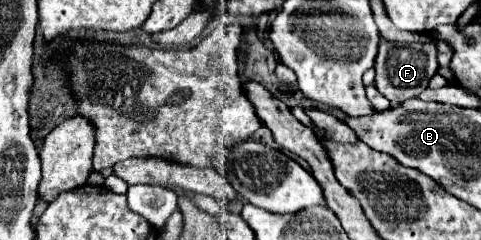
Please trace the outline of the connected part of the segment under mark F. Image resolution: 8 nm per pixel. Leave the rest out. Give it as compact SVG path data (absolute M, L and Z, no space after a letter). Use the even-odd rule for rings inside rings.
M381 41L379 53L375 59L375 87L391 101L403 103L411 97L417 97L421 91L427 89L429 79L437 73L437 49L435 43L413 43L413 45L397 45Z

